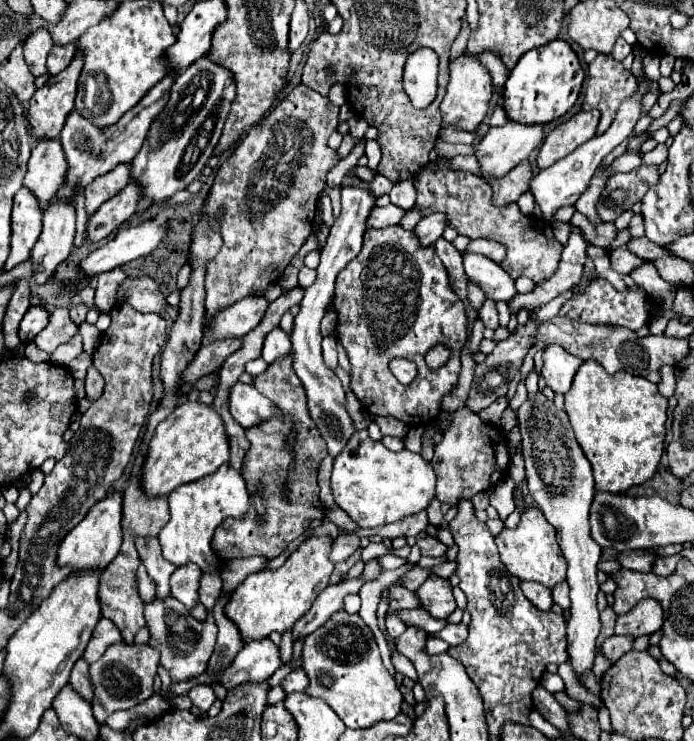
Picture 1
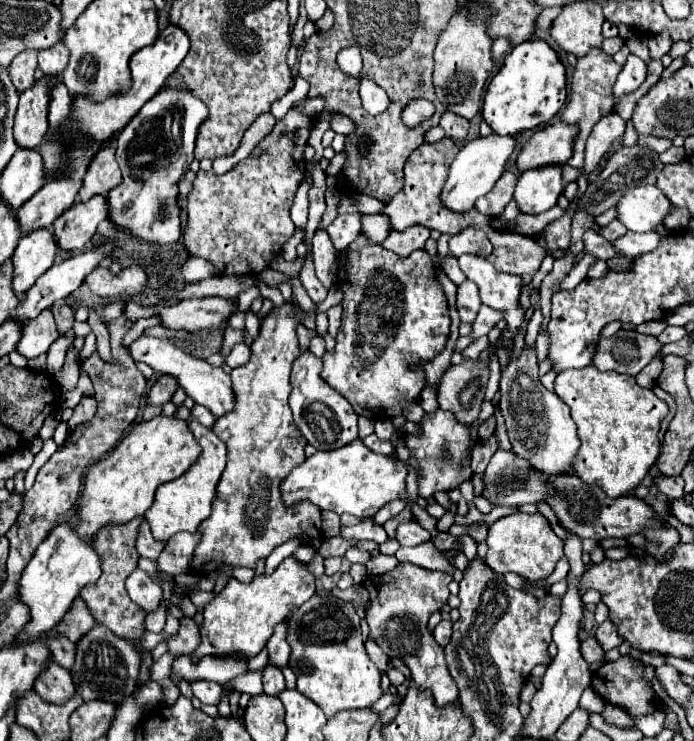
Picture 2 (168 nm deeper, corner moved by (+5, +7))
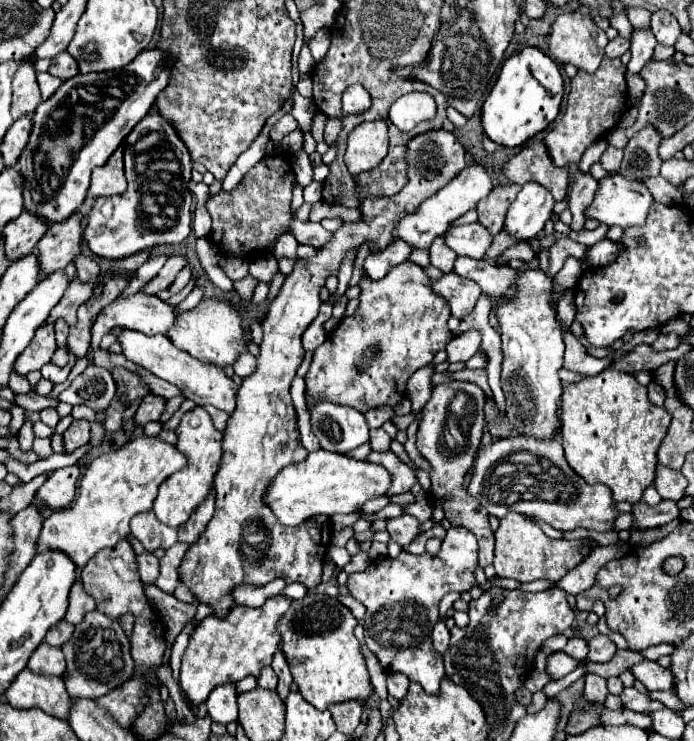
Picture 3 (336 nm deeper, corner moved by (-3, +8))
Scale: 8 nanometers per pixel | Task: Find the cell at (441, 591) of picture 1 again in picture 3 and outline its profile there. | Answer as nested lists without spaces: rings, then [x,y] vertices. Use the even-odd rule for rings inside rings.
[[[449,528],[435,556],[427,552],[421,556],[401,552],[397,558],[383,558],[371,562],[363,572],[349,574],[347,580],[349,594],[367,608],[367,614],[363,618],[365,644],[377,656],[383,670],[391,668],[393,672],[405,674],[411,682],[419,682],[427,694],[439,692],[439,684],[445,678],[445,672],[441,654],[437,654],[435,648],[431,648],[431,628],[439,622],[439,602],[447,592],[469,592],[473,586],[477,586],[477,580],[473,576],[475,568],[477,568],[475,536],[471,536],[467,528]]]

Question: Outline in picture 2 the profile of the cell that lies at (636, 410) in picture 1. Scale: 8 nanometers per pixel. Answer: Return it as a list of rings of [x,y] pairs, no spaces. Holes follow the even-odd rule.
[[[595,365],[567,369],[555,379],[555,393],[571,409],[581,439],[575,475],[589,485],[599,485],[609,497],[633,491],[659,457],[659,423],[669,407],[651,389],[639,387],[635,377],[617,371],[599,371]]]

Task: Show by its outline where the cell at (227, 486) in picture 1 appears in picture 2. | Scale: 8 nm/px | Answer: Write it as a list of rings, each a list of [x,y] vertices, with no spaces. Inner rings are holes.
[[[193,417],[189,419],[189,425],[191,425],[191,431],[193,431],[197,443],[201,445],[203,453],[187,473],[173,479],[171,483],[163,483],[157,489],[151,509],[145,513],[145,519],[151,525],[151,533],[153,533],[155,541],[165,543],[181,531],[189,531],[189,533],[197,531],[199,523],[203,519],[207,519],[211,513],[211,505],[217,495],[217,483],[219,483],[219,479],[225,471],[225,465],[227,465],[227,447],[223,445],[223,441],[211,429],[199,425]]]

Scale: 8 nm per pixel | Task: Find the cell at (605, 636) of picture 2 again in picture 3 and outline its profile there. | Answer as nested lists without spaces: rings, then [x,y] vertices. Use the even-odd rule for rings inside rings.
[[[603,634],[591,638],[587,644],[589,644],[589,654],[585,658],[587,662],[609,662],[613,658],[613,654],[617,652],[615,644]]]

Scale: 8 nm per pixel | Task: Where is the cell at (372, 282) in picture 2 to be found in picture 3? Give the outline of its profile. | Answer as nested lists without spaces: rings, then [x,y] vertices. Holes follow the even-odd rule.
[[[403,262],[391,270],[383,280],[367,280],[361,278],[361,304],[353,316],[341,318],[337,328],[329,334],[323,346],[313,352],[313,362],[309,372],[305,374],[305,402],[307,408],[315,406],[319,400],[329,400],[339,406],[351,406],[359,412],[367,412],[369,408],[377,406],[397,406],[405,396],[405,384],[413,372],[423,368],[433,360],[439,350],[445,350],[447,342],[451,340],[447,320],[451,312],[447,312],[447,302],[439,300],[431,292],[429,276],[423,272],[421,266],[413,262]]]

